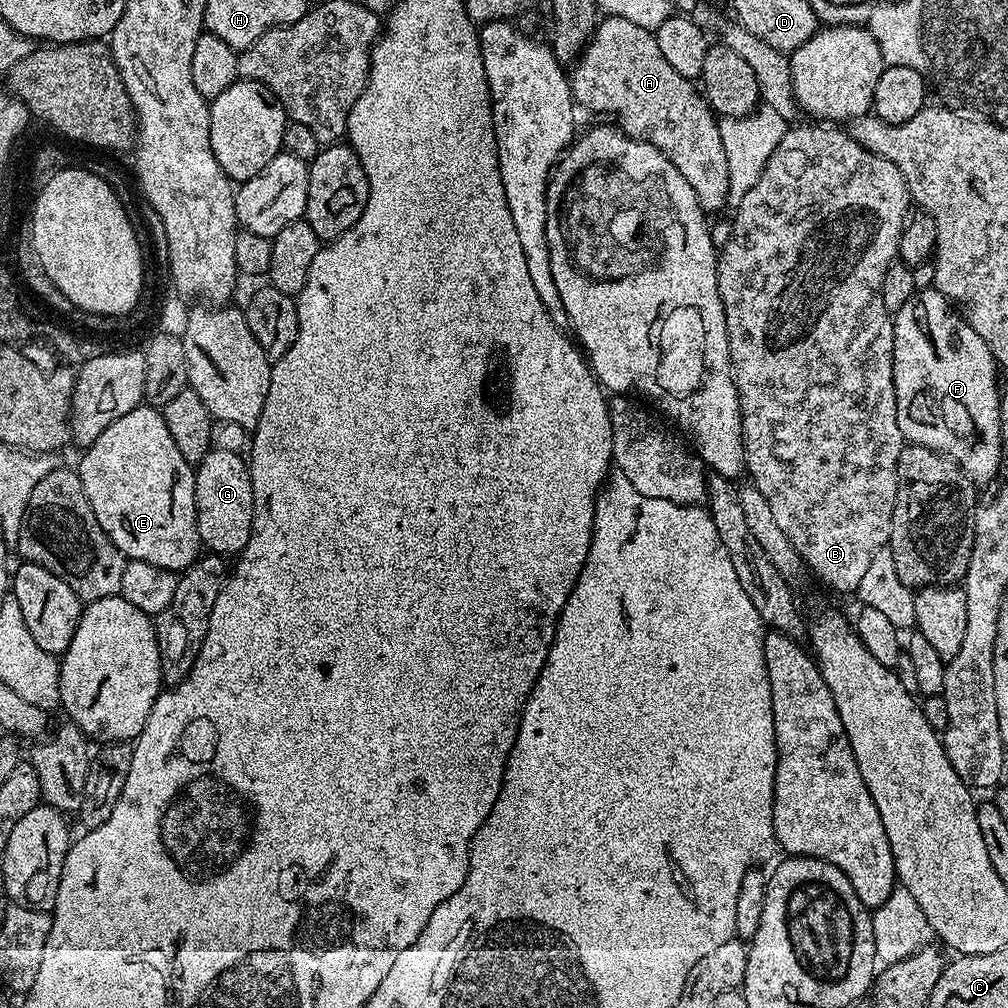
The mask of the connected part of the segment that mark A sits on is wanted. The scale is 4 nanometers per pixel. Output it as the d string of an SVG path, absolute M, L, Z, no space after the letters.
M604 16L597 23L596 32L585 46L580 59L571 65L570 83L572 99L581 109L620 112L615 120L620 131L635 140L653 144L659 152L666 154L666 158L678 166L678 174L690 182L690 190L694 190L705 213L720 212L730 204L730 172L726 170L726 150L722 150L718 117L704 99L701 89L693 81L682 78L682 74L678 74L670 67L670 62L666 62L662 50L658 50L655 35L649 29L634 26L634 22L626 22L626 18Z

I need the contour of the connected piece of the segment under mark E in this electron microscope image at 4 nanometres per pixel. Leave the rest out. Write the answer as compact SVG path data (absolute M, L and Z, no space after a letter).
M141 406L122 414L118 422L110 422L93 444L83 449L84 457L78 463L86 498L90 498L90 510L98 518L98 526L106 530L110 542L128 560L150 562L150 566L162 566L162 570L179 574L202 555L202 545L196 525L196 473L193 465L182 458L170 430L166 430L164 413L159 408Z

